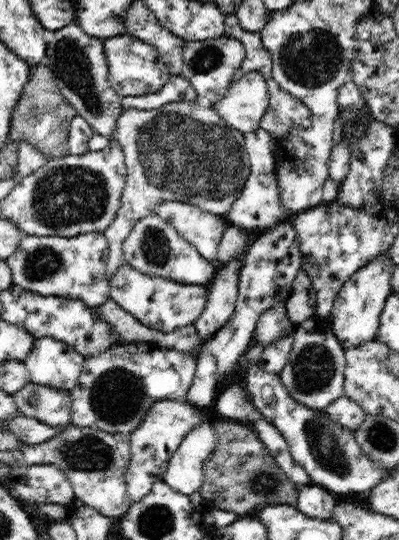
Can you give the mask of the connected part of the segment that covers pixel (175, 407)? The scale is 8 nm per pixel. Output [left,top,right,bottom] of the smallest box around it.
[125,400,210,501]

